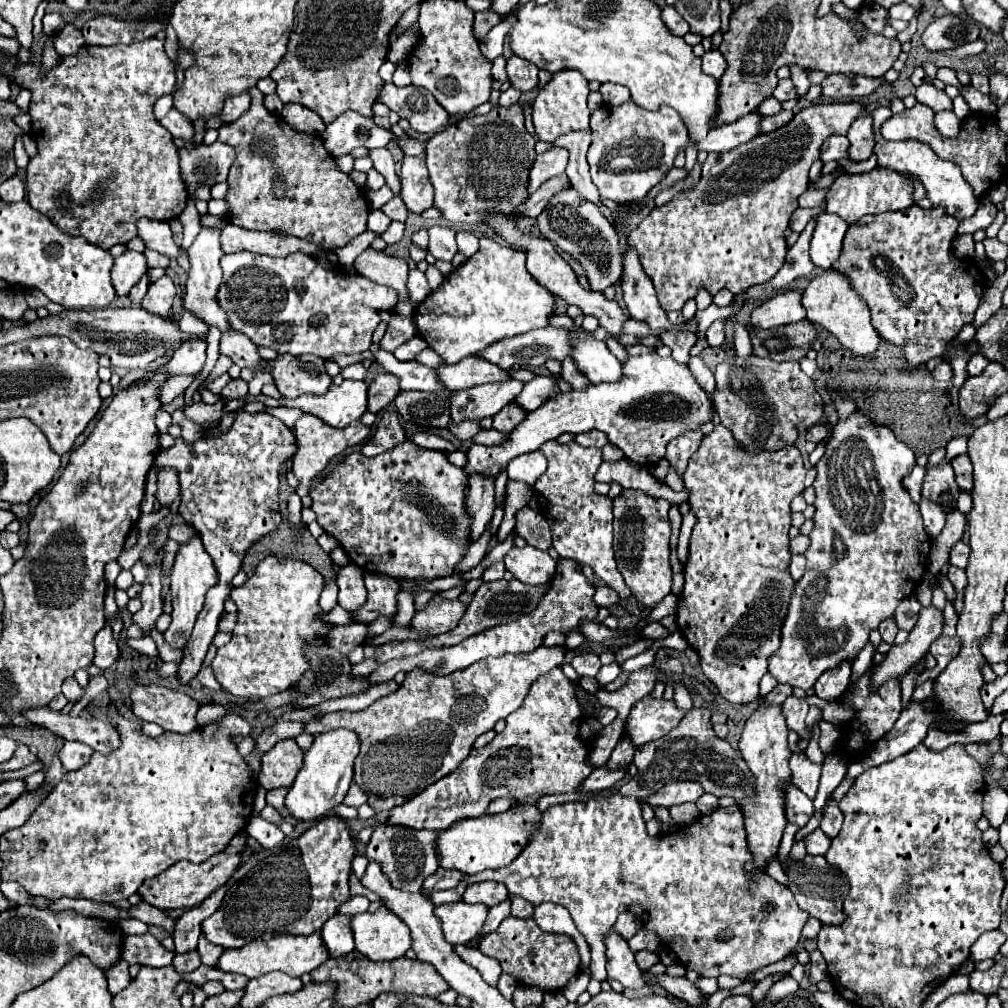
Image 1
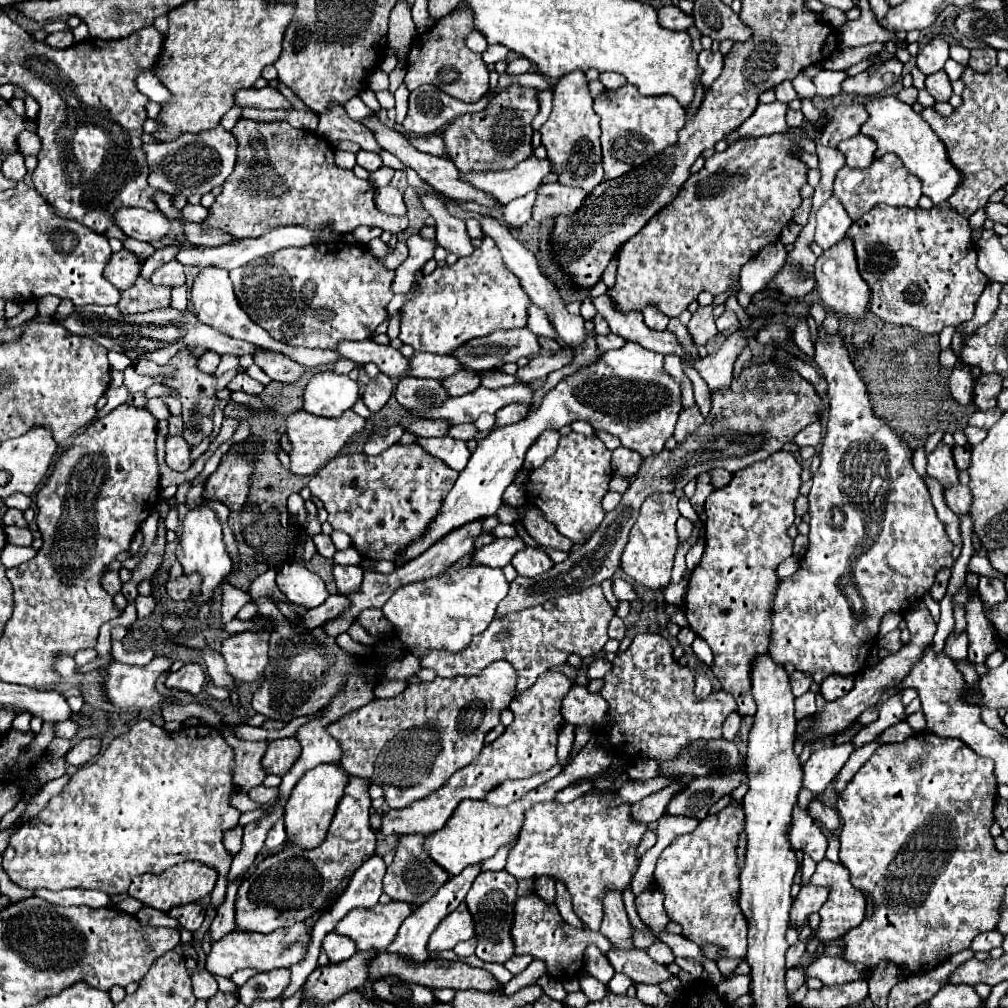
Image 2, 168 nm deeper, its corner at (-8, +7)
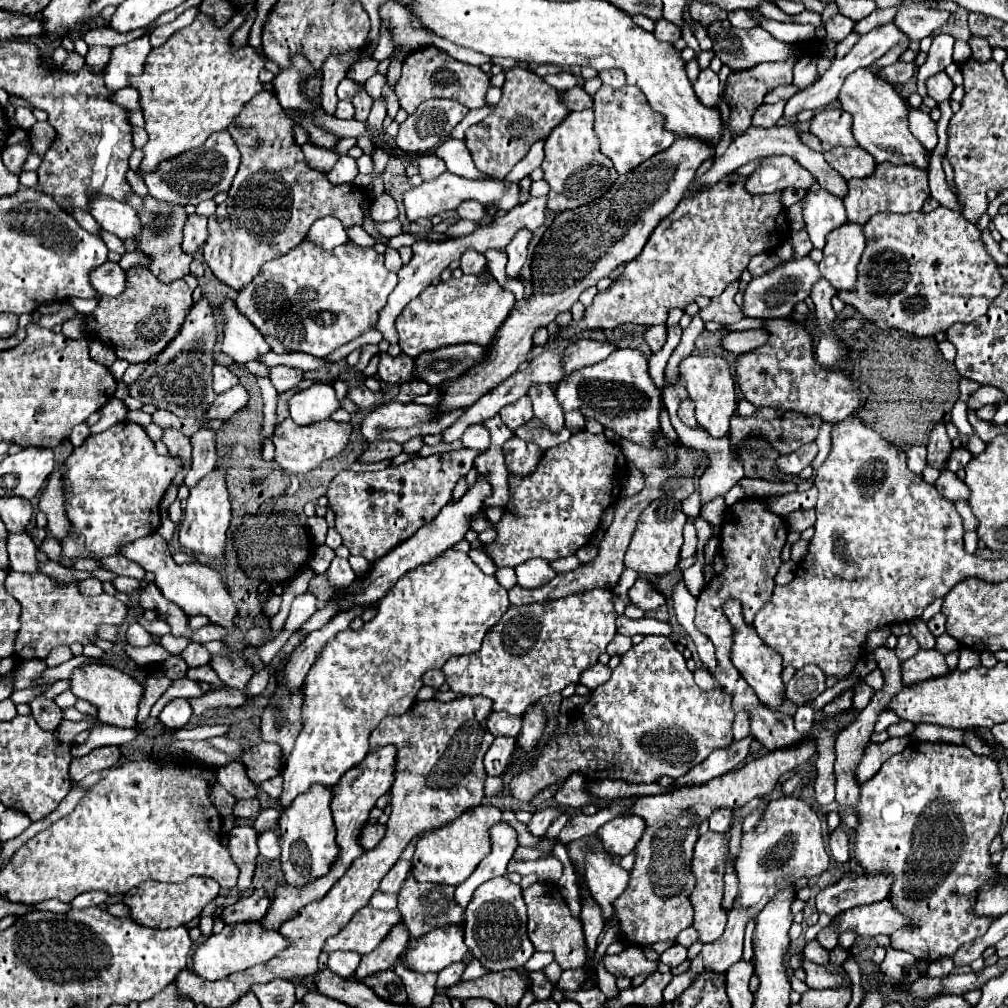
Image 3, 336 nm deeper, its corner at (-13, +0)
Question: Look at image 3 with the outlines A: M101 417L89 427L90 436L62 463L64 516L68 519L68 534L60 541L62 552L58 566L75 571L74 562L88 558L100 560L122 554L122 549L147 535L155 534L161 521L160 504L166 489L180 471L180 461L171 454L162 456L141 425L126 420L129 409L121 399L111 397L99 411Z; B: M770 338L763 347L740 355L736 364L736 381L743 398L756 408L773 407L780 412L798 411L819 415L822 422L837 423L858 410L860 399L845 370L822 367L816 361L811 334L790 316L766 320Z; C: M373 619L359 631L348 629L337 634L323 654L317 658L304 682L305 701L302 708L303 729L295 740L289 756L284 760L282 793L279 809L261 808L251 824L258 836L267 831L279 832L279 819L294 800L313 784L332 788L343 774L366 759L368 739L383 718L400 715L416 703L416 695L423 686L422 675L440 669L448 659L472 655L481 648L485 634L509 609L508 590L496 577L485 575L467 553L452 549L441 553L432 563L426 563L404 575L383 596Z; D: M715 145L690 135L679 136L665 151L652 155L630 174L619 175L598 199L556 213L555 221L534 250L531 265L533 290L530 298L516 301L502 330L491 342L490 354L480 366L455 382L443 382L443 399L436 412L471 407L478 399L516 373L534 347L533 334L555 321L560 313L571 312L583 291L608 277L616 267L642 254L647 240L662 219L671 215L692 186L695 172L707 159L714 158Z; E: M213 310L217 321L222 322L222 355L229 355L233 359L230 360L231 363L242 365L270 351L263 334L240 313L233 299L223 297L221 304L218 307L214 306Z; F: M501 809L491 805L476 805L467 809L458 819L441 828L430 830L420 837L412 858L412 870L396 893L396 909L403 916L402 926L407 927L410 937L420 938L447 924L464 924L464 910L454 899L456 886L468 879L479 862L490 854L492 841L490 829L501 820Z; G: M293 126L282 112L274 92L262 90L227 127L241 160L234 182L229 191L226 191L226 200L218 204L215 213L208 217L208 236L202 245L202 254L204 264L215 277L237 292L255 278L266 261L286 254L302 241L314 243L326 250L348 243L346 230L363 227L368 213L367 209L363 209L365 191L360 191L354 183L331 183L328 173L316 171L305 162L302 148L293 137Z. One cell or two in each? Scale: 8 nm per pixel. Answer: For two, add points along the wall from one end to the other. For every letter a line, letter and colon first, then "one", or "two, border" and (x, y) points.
A: two, border (125, 420), (121, 420), (90, 436)
B: one
C: one
D: one
E: one
F: two, border (412, 870), (412, 874), (420, 881), (438, 882), (455, 886)
G: two, border (345, 230), (335, 217), (321, 217), (305, 231), (304, 240)

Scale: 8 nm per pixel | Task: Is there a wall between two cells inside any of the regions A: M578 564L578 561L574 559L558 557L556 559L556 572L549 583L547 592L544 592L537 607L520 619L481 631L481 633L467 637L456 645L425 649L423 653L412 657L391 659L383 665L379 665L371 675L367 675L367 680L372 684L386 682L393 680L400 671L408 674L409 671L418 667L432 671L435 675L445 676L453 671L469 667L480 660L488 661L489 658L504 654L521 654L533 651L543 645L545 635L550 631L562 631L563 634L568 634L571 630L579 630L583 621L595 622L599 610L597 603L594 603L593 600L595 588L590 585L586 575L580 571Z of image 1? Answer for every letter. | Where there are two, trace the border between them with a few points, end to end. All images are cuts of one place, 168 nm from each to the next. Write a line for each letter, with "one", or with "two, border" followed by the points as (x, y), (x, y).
A: one

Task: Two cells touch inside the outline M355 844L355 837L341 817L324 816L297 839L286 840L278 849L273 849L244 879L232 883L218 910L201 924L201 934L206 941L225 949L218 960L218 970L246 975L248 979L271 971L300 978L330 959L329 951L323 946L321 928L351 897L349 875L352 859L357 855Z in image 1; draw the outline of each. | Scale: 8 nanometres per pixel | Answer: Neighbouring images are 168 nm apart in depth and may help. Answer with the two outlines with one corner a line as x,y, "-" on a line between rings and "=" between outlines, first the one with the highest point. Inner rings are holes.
329,815
319,819
297,839
285,841
261,859
244,879
232,883
224,894
218,910
201,924
201,934
223,949
235,949
255,940
267,942
277,935
312,935
321,930
324,923
338,914
338,908
351,897
349,875
351,863
357,855
356,839
339,816
=
321,930
307,936
277,935
267,942
255,940
237,950
225,949
223,952
218,960
218,970
246,975
248,979
262,977
271,971
282,971
291,977
300,978
330,959
329,951
323,946

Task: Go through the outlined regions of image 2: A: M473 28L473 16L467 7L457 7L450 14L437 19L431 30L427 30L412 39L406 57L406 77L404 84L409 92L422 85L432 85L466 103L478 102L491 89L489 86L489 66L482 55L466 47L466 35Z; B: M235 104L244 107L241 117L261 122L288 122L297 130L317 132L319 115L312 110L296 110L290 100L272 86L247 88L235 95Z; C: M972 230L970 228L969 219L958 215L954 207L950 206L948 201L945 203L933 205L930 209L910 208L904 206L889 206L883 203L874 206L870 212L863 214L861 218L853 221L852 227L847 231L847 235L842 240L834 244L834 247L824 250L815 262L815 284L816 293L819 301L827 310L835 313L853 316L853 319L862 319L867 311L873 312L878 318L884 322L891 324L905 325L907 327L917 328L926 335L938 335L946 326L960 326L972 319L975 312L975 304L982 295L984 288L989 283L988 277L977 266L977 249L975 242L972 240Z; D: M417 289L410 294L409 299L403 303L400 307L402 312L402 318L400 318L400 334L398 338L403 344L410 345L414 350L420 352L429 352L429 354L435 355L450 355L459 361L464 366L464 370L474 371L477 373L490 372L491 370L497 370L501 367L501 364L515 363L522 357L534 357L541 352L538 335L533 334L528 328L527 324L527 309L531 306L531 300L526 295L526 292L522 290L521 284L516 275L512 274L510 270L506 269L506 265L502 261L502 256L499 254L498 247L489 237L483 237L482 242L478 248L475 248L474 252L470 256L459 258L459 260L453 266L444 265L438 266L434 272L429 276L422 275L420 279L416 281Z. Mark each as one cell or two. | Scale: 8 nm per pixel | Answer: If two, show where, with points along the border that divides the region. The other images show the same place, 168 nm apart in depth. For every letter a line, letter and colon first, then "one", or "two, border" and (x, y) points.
A: one
B: two, border (244, 107), (268, 109), (292, 109)
C: two, border (846, 235), (852, 241), (858, 273), (869, 288), (869, 310)
D: two, border (525, 327), (495, 330), (484, 336), (467, 339), (450, 354)

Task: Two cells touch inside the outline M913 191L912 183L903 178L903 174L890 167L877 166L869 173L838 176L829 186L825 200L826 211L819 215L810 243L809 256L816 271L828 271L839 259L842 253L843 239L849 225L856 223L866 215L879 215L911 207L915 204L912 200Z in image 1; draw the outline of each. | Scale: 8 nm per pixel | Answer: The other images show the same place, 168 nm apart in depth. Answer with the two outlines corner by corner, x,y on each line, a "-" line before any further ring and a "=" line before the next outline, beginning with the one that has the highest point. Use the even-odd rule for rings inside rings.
877,166
869,173
856,175
842,174
829,186
825,212
836,214
838,218
852,225
866,215
879,215
911,207
915,204
912,200
913,191
912,183
903,178
903,174
890,167
=
822,212
815,224
809,256
816,271
826,272
839,259
849,224
838,215

